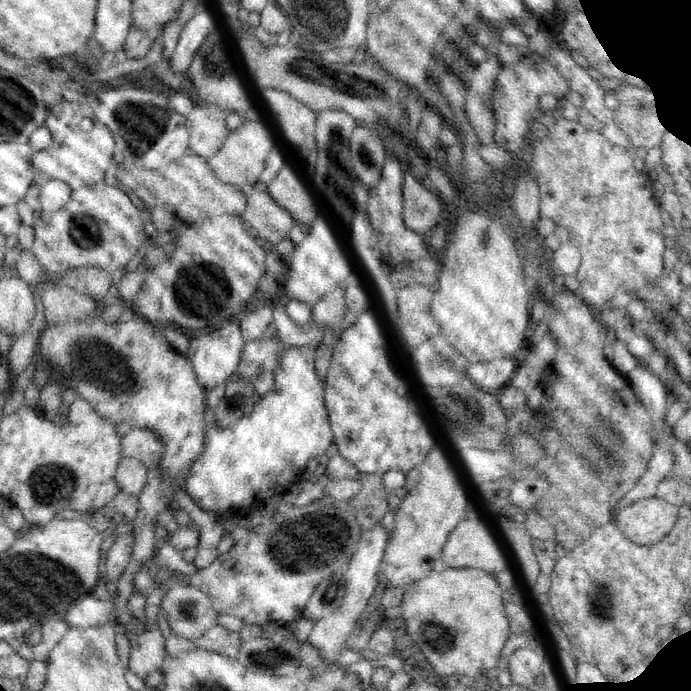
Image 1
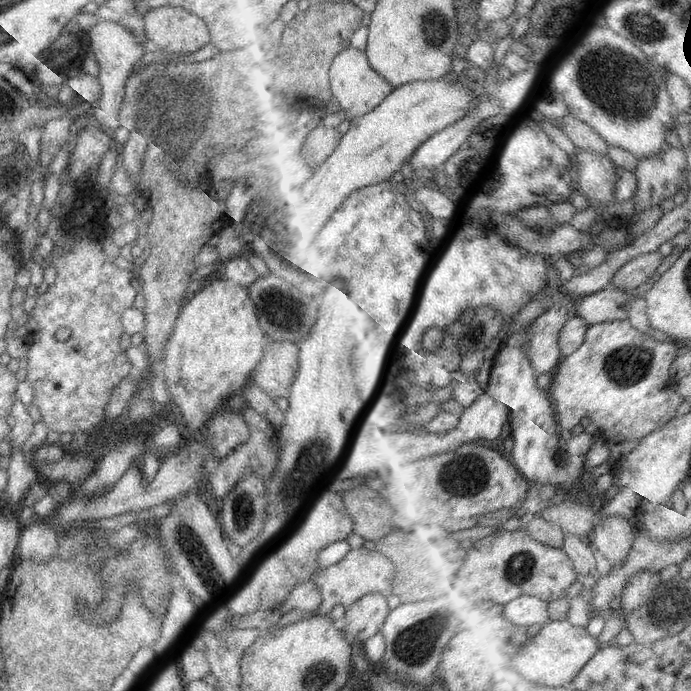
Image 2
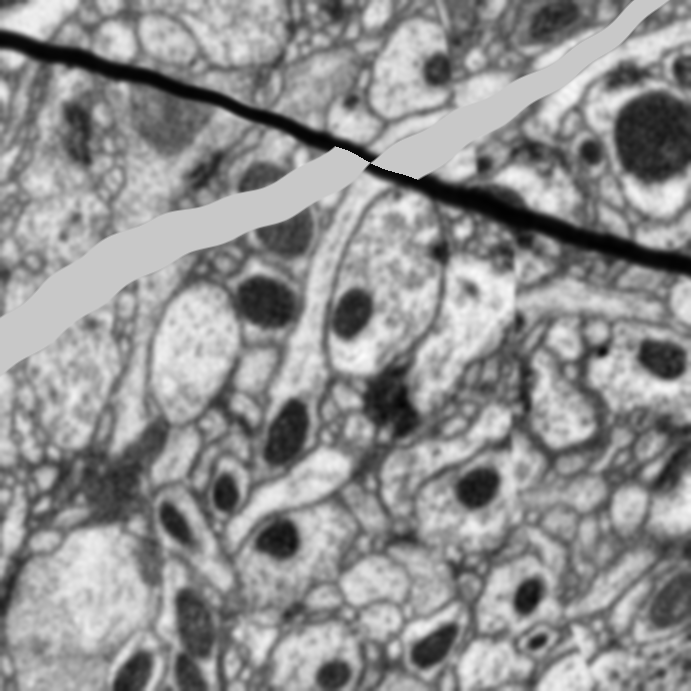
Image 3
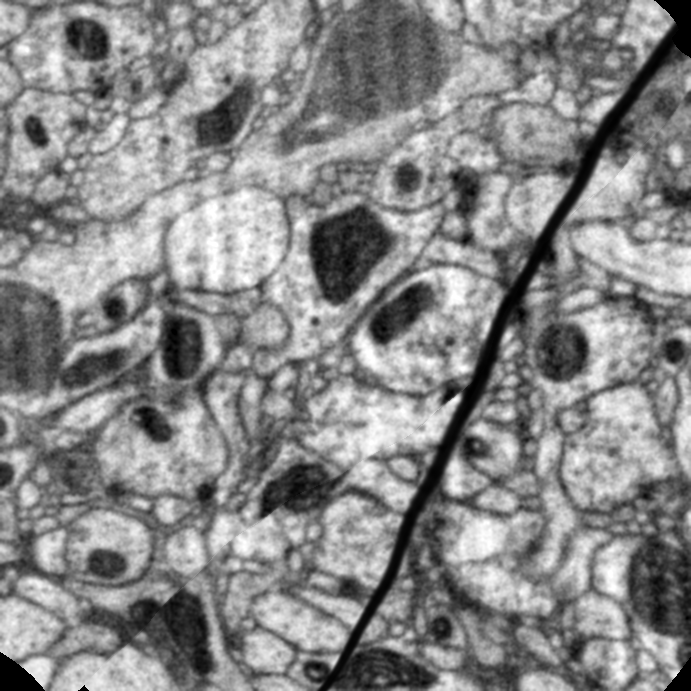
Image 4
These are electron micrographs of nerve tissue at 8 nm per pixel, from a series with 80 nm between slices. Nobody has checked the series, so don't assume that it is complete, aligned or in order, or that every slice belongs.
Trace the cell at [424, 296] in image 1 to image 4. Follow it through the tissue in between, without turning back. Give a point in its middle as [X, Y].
[267, 327]

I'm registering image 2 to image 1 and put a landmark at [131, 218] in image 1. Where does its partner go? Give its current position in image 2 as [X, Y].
[475, 557]

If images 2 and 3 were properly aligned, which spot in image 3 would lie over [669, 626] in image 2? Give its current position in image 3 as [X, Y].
[666, 623]

